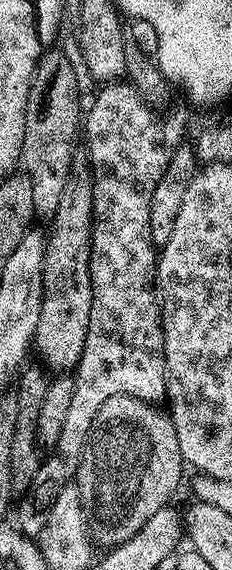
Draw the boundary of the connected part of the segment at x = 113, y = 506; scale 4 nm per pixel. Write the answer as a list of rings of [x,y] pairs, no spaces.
[[[114,394],[94,413],[92,428],[80,456],[80,468],[76,485],[80,492],[80,504],[86,517],[87,531],[95,543],[102,548],[113,548],[124,544],[154,513],[160,512],[171,501],[170,497],[182,482],[184,455],[180,440],[176,440],[176,428],[169,413],[158,411],[157,405],[133,398],[127,394]]]

